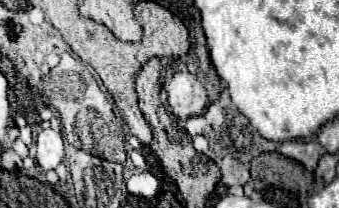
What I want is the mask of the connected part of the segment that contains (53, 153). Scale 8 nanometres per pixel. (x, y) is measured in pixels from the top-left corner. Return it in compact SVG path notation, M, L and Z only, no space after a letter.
M46 128L42 130L36 138L38 150L36 150L36 162L40 164L42 170L54 170L62 160L64 160L64 144L62 144L62 134Z

